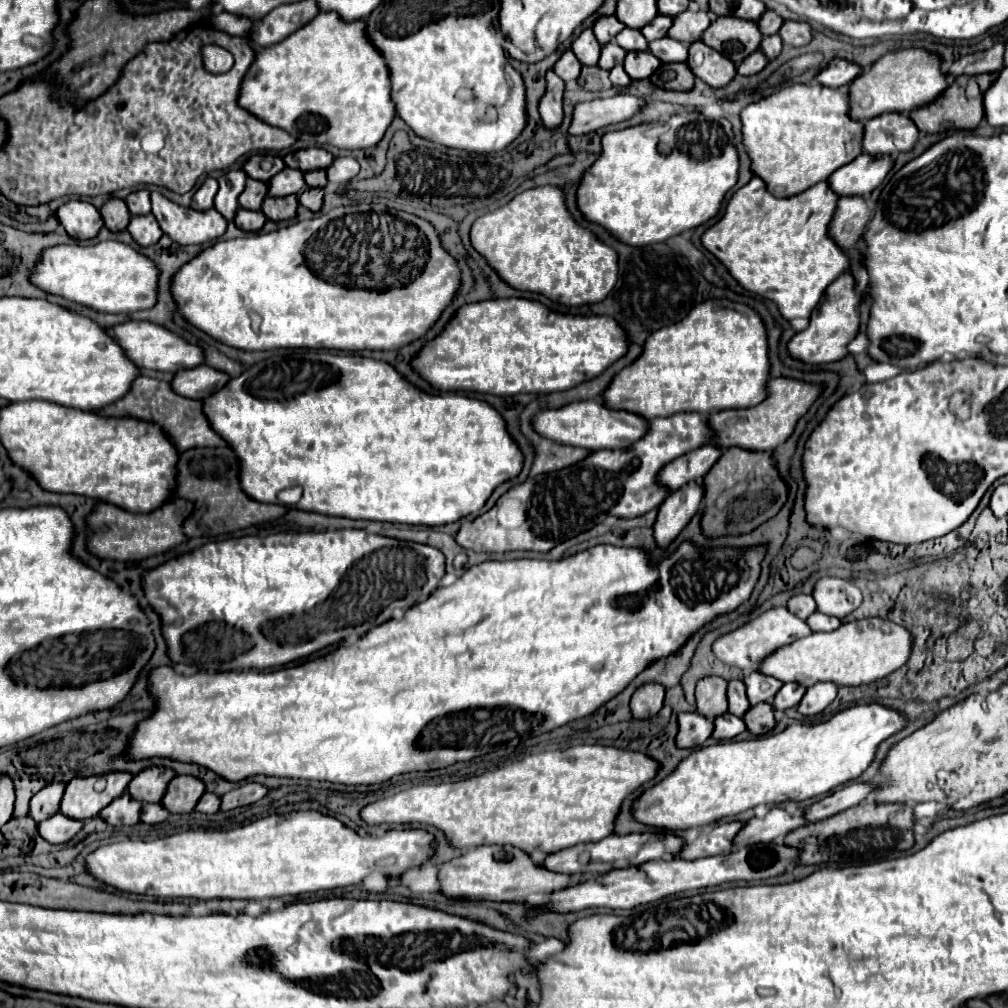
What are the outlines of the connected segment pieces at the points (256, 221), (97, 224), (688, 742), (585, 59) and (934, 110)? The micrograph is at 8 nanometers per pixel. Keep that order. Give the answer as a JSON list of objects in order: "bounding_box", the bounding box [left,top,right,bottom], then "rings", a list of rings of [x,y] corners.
[{"bounding_box":[234,208,266,232],"rings":[[[240,208],[238,212],[236,212],[236,216],[234,216],[234,224],[238,226],[238,228],[242,228],[242,230],[246,230],[246,232],[256,232],[256,230],[260,230],[262,226],[264,226],[264,222],[266,222],[266,216],[260,212],[260,210],[244,210],[244,208]]]},{"bounding_box":[56,200,104,240],"rings":[[[70,200],[68,204],[60,206],[56,210],[56,218],[64,226],[64,230],[76,240],[94,238],[104,226],[96,206],[82,200]]]},{"bounding_box":[676,712,712,748],"rings":[[[696,712],[692,714],[678,714],[680,732],[676,736],[678,748],[696,748],[702,746],[712,736],[712,722]]]},{"bounding_box":[572,28,600,66],"rings":[[[588,28],[584,30],[574,42],[572,42],[572,52],[584,66],[596,66],[600,60],[600,44],[594,36],[594,32]]]},{"bounding_box":[910,76,984,132],"rings":[[[960,76],[952,86],[934,102],[914,110],[910,118],[920,132],[946,132],[946,130],[974,130],[984,120],[984,98],[982,90],[978,96],[966,96],[968,78]]]}]

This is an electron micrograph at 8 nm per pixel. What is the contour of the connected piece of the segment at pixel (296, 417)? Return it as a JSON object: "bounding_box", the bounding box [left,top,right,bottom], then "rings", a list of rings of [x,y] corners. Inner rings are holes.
{"bounding_box":[202,350,524,526],"rings":[[[282,350],[272,354],[270,358],[250,366],[246,372],[242,372],[238,378],[232,378],[220,392],[214,392],[208,396],[208,400],[202,400],[204,412],[208,412],[208,420],[212,428],[224,440],[234,448],[234,452],[240,458],[240,480],[242,490],[256,498],[258,502],[272,502],[276,504],[278,492],[290,486],[302,486],[304,496],[298,502],[300,510],[328,514],[328,516],[344,516],[354,520],[380,520],[380,522],[402,522],[402,524],[424,524],[424,526],[442,526],[450,522],[458,522],[474,512],[478,512],[486,500],[490,498],[492,490],[512,478],[516,478],[522,472],[524,466],[524,454],[514,442],[514,438],[506,430],[504,416],[490,406],[484,400],[468,398],[464,394],[428,394],[420,390],[418,386],[410,384],[392,364],[374,360],[374,358],[362,358],[362,356],[346,356],[346,354],[330,354],[330,352],[314,352],[314,350]],[[494,432],[494,442],[488,442],[488,434]]]}

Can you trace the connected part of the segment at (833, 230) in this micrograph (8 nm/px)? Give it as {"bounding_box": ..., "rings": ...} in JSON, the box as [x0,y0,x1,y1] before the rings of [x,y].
{"bounding_box":[830,196,872,248],"rings":[[[842,196],[838,200],[836,218],[830,222],[830,236],[842,246],[852,248],[866,232],[868,220],[872,220],[872,208],[866,198]]]}

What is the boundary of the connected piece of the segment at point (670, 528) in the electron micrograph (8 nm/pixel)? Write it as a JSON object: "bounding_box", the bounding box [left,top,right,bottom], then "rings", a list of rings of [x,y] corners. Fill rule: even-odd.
{"bounding_box":[654,482,704,548],"rings":[[[692,482],[674,490],[662,504],[658,512],[658,520],[654,524],[654,536],[658,546],[666,548],[680,530],[690,522],[690,518],[698,512],[704,496],[704,484]]]}

